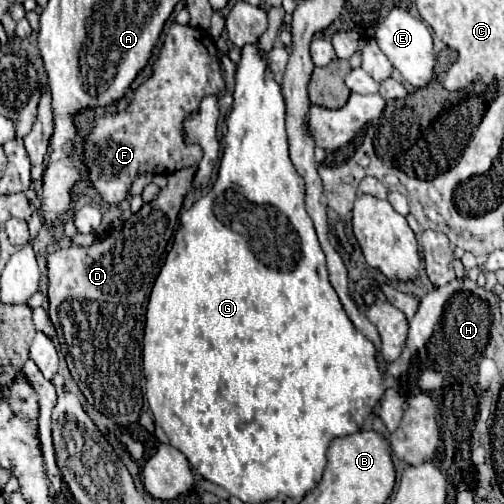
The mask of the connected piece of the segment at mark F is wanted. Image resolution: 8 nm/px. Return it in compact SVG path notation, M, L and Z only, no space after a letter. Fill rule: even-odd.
M171 23L153 77L135 91L133 103L123 113L97 119L85 143L89 181L107 203L121 203L139 173L169 175L181 167L198 164L203 151L198 144L183 143L181 125L209 93L225 93L215 41L205 31Z

